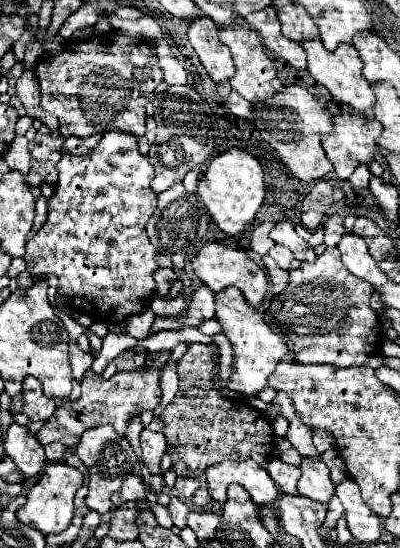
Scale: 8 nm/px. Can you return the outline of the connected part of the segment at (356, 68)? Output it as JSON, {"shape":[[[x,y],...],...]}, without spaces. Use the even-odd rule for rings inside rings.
{"shape":[[[303,40],[301,46],[307,52],[307,70],[309,70],[309,74],[317,80],[317,84],[325,86],[337,102],[349,104],[351,108],[355,108],[359,112],[369,112],[373,108],[373,90],[361,74],[363,64],[361,64],[361,58],[359,58],[357,50],[353,48],[353,44],[343,42],[333,52],[325,50],[321,40]]]}

